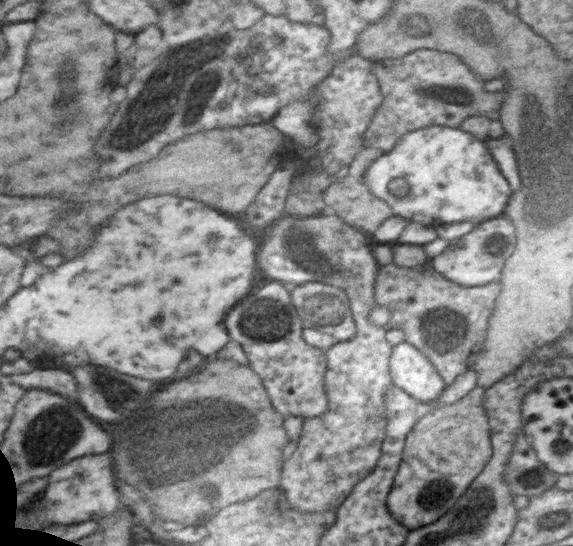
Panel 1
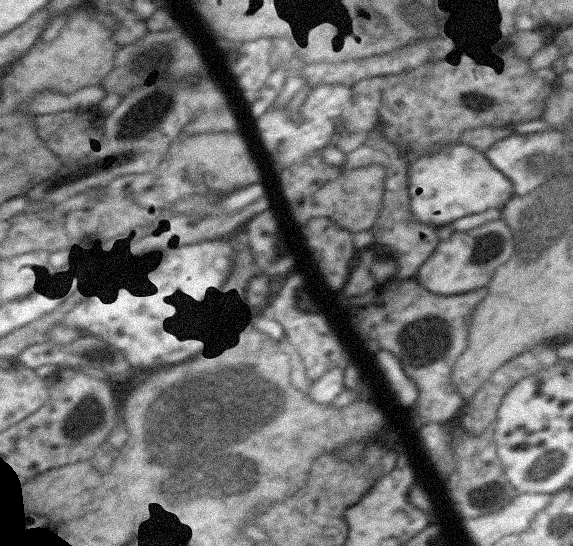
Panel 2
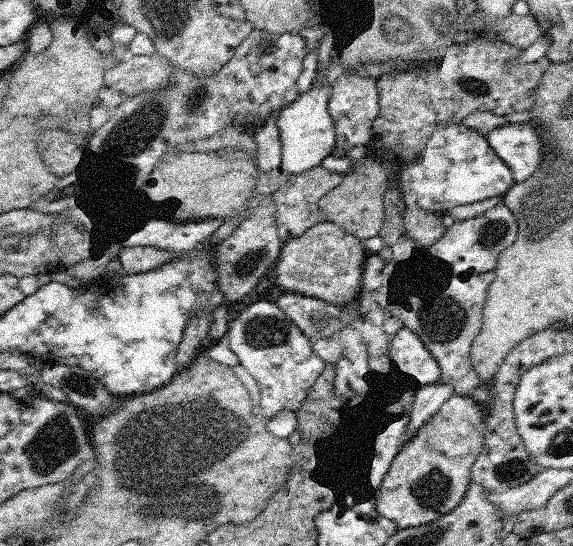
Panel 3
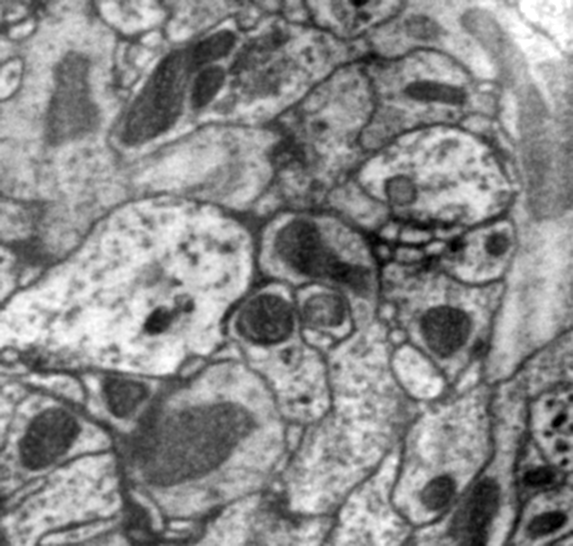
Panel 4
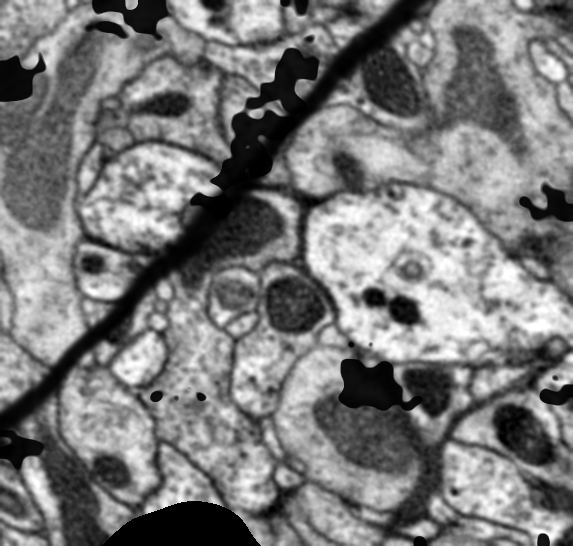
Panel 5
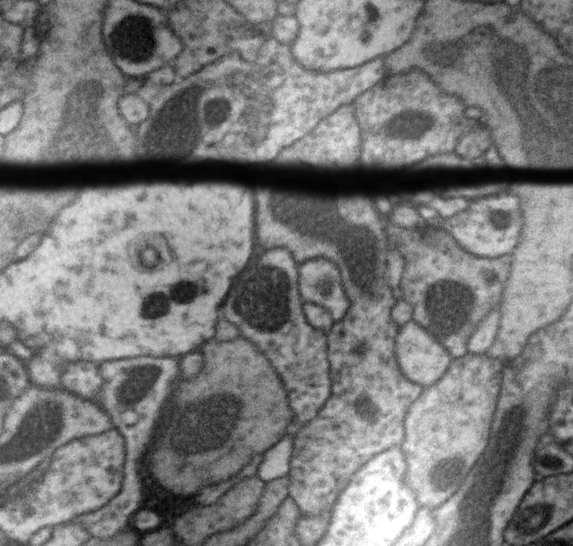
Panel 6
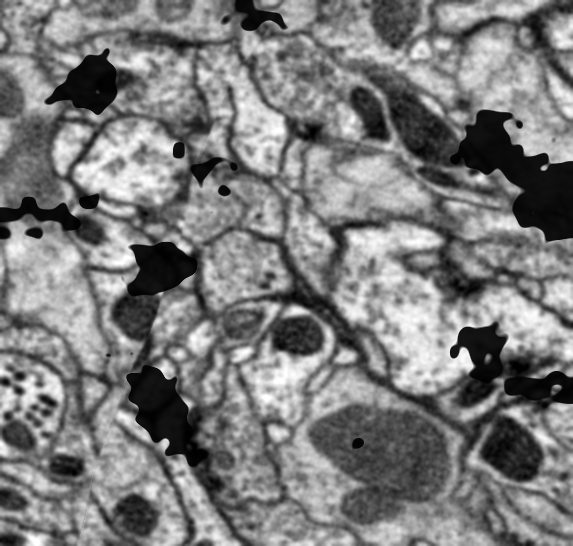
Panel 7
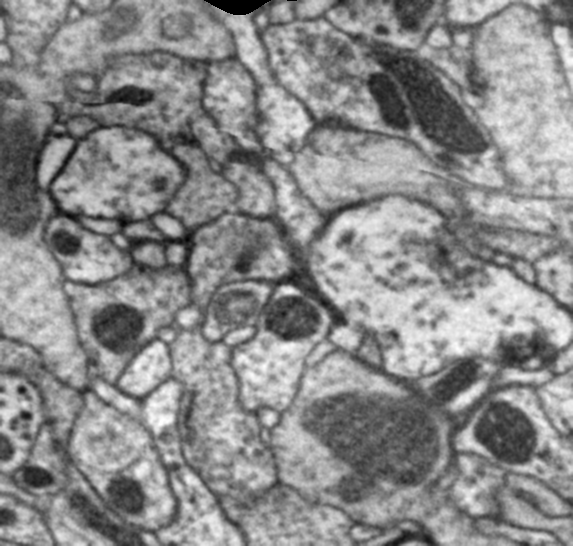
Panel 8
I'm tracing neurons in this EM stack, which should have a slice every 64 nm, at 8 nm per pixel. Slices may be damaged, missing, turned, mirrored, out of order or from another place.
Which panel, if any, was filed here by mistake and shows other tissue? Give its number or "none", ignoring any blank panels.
none

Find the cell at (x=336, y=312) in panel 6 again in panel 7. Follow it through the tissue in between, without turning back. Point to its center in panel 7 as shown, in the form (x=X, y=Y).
(x=244, y=323)

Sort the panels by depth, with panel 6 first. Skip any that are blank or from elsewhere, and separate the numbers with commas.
6, 5, 4, 1, 8, 7, 3, 2

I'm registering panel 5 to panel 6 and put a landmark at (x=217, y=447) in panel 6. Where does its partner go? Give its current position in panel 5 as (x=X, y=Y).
(x=345, y=459)

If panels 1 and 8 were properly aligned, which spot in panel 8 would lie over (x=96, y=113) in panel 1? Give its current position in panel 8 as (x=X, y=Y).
(x=489, y=115)

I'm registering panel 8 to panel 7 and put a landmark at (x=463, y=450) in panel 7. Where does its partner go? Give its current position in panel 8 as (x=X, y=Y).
(x=456, y=432)

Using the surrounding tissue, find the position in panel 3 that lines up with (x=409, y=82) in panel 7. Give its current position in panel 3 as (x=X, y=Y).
(x=153, y=78)

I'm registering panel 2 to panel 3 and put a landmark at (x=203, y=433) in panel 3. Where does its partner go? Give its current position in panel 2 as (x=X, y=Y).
(x=239, y=405)

